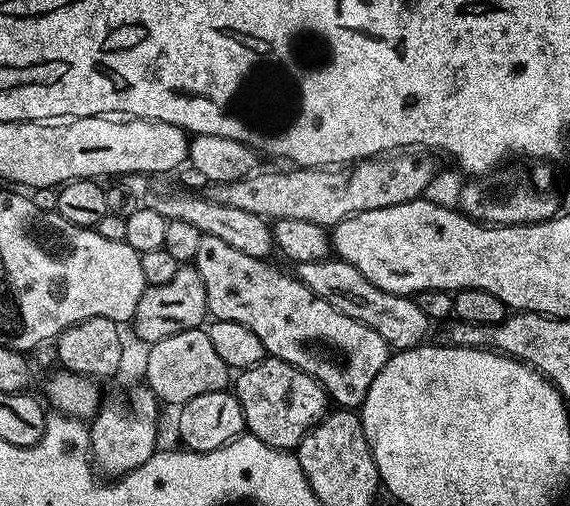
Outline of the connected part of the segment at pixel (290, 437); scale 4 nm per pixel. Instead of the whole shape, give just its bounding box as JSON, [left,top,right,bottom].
[232,357,328,451]

